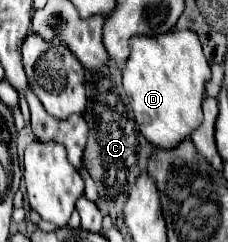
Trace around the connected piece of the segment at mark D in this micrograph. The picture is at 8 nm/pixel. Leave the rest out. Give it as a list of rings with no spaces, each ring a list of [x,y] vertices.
[[[170,30],[162,36],[134,36],[130,38],[130,56],[122,70],[122,86],[128,94],[136,122],[152,146],[176,146],[190,130],[202,122],[204,82],[210,78],[210,66],[202,54],[198,36],[190,30]]]

